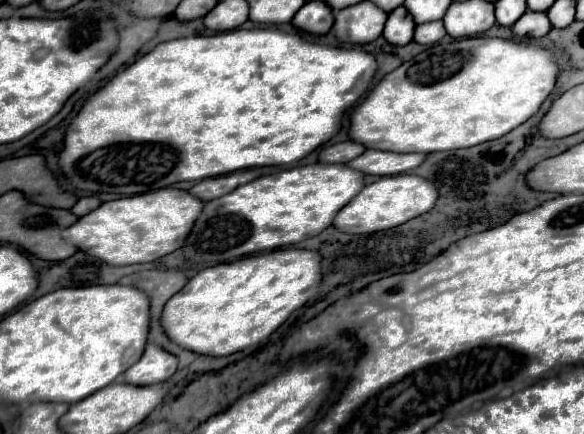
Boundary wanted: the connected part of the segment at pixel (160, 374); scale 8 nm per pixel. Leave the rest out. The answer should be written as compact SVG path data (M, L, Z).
M147 343L141 359L123 373L121 381L125 381L127 385L155 385L167 381L175 371L177 357L163 351L155 343Z

